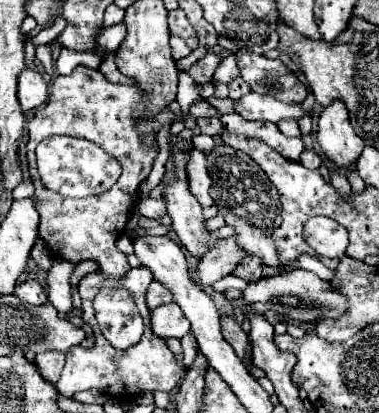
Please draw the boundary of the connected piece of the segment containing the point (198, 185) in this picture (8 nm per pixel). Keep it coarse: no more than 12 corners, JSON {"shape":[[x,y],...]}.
{"shape":[[193,149],[189,159],[189,189],[203,209],[215,205],[209,195],[211,177],[205,153]]}

